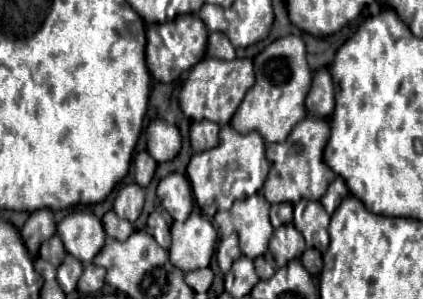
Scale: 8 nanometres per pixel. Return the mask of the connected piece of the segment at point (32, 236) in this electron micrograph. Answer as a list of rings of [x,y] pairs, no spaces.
[[[40,209],[34,211],[28,221],[22,227],[22,239],[26,243],[26,249],[30,251],[32,257],[38,255],[38,249],[42,245],[42,241],[50,239],[56,233],[56,221],[50,209]]]

